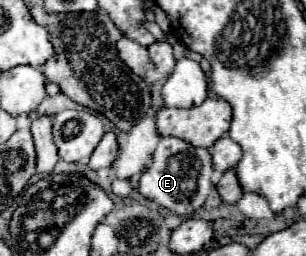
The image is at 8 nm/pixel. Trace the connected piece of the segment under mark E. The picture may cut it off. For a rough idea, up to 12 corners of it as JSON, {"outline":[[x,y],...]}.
{"outline":[[161,138],[139,194],[193,216],[211,192],[211,154]]}

